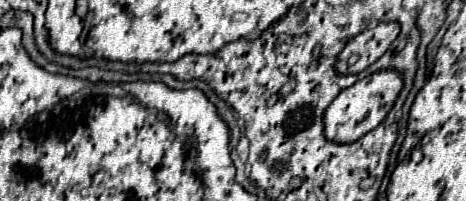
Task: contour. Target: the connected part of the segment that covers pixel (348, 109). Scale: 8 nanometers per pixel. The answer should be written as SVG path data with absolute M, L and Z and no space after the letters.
M395 69L377 71L373 75L359 79L351 87L343 89L325 111L327 139L337 141L337 143L351 143L351 141L357 141L359 137L363 137L367 131L375 129L387 117L391 107L395 105L395 99L399 97L401 89L403 89L403 79Z

